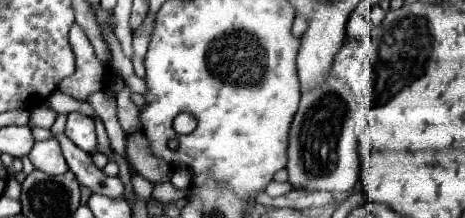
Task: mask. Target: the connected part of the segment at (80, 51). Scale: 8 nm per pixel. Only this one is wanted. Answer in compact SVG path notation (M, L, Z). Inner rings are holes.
M79 24L71 26L69 42L71 42L71 48L73 48L73 54L75 54L77 70L75 70L73 76L65 78L59 84L57 90L67 94L67 96L71 96L71 98L75 98L75 100L87 102L87 98L91 94L95 94L95 92L105 88L107 72L101 66L101 62L97 60L95 50L93 50L89 38L85 36L85 32L81 30Z

